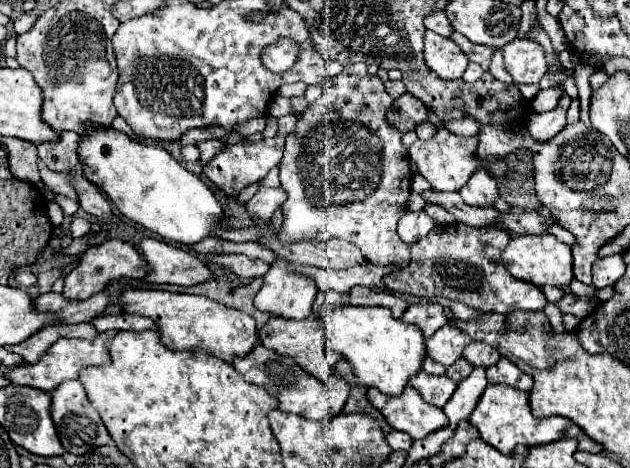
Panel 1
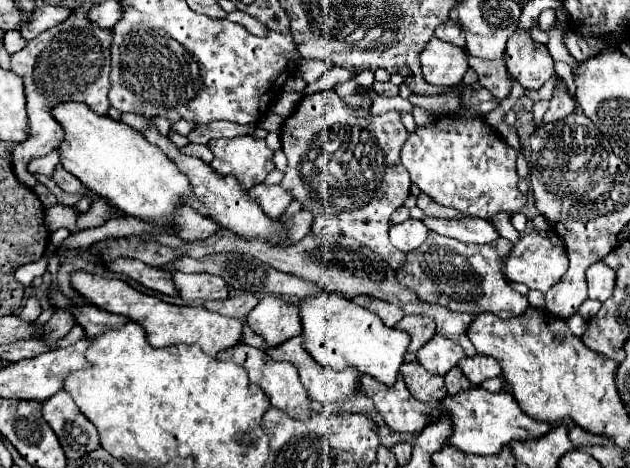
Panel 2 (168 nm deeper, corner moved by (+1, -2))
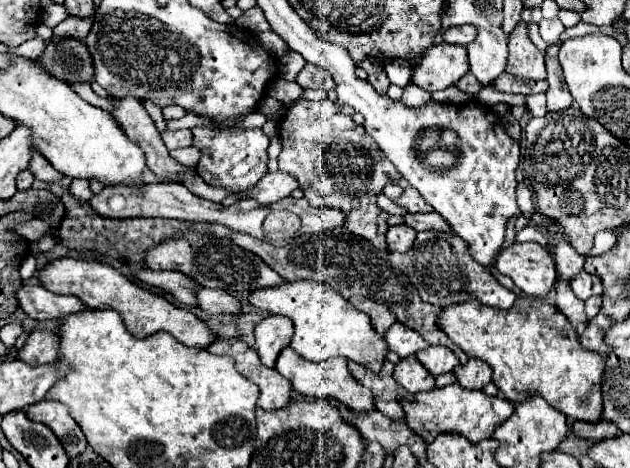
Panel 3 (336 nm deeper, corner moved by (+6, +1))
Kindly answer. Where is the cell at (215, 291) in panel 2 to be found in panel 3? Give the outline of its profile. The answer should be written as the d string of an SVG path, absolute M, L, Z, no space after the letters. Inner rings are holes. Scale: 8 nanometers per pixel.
M198 286L196 300L198 300L198 308L202 308L208 314L226 314L226 312L236 314L236 312L240 312L240 302L234 296L230 296L226 290Z

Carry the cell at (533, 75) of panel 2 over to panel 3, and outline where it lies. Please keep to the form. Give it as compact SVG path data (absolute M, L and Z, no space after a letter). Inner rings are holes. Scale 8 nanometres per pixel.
M520 20L514 32L508 38L508 66L506 72L530 80L544 80L546 78L546 66L544 66L544 52L540 52L532 40L528 38L526 22Z

